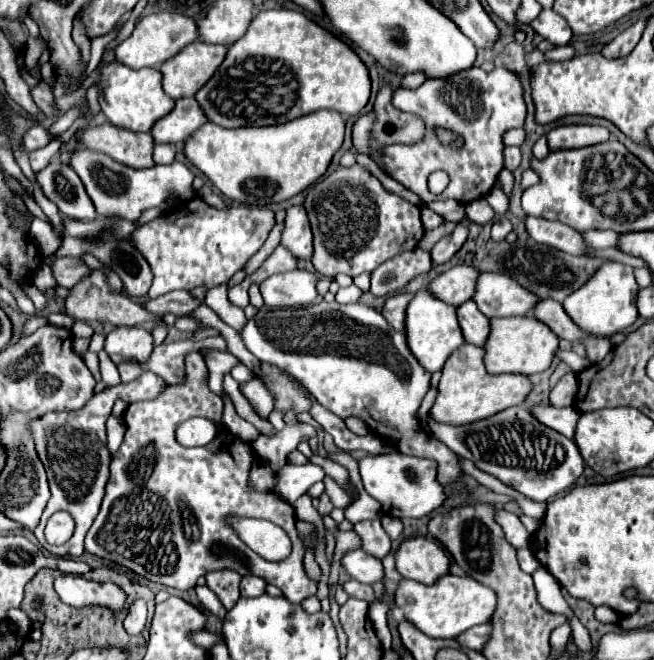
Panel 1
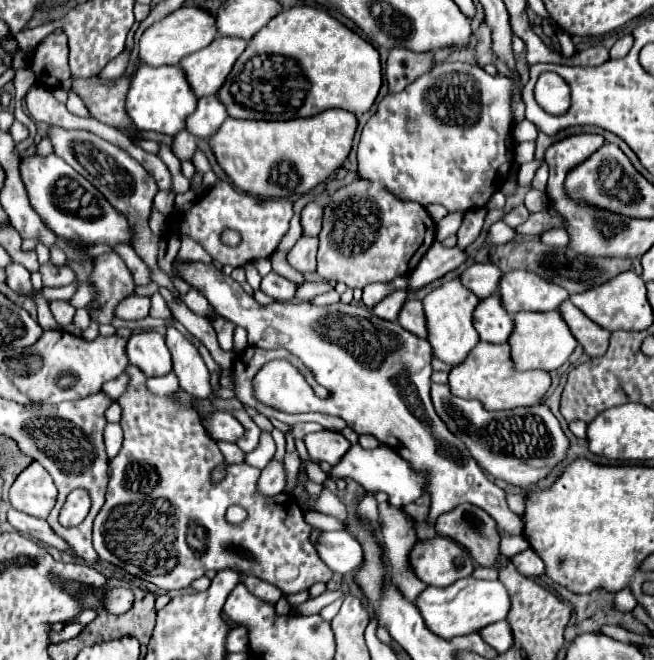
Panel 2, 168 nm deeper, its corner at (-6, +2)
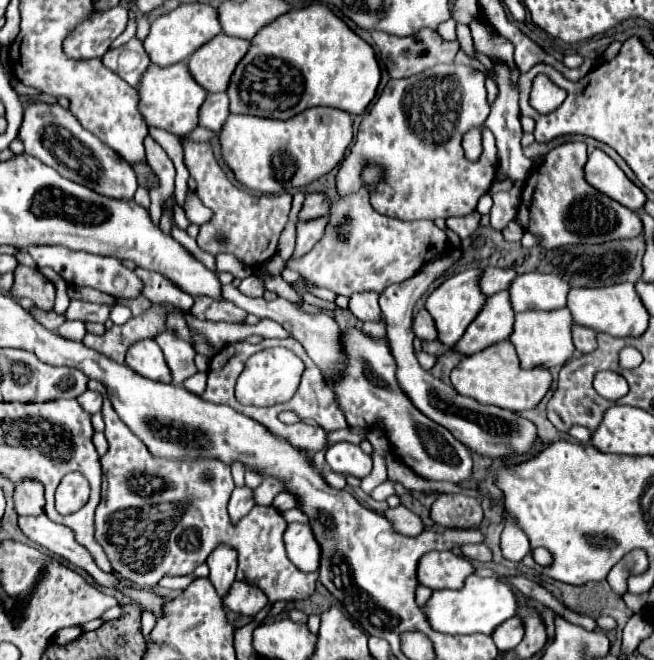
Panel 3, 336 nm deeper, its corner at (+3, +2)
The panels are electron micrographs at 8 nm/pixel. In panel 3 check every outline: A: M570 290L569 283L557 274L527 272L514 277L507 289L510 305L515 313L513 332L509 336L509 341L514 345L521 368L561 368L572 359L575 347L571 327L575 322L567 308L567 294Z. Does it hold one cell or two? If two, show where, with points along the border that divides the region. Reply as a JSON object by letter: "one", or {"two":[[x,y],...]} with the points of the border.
{"A":{"two":[[566,307],[550,310],[530,309],[515,313]]}}

